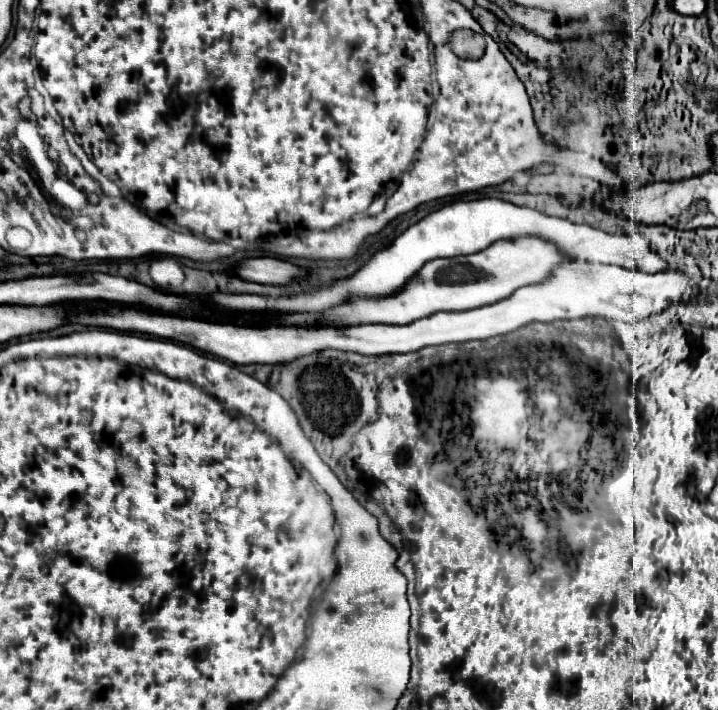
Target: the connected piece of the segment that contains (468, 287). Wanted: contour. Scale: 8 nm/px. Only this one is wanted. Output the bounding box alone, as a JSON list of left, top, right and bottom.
[277,237,571,327]

